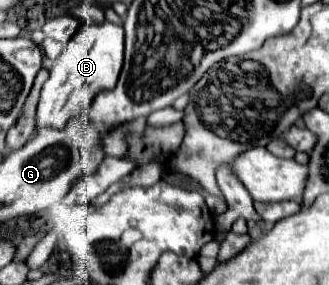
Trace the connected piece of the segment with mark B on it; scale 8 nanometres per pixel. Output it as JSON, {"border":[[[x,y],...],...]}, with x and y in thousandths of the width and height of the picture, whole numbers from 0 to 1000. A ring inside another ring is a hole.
{"border":[[[310,74],[304,88],[249,88],[207,158],[188,172],[182,200],[152,242],[152,270],[128,305],[109,439],[116,446],[195,446],[213,411],[249,396],[249,382],[280,368],[286,333],[304,312],[340,312],[359,284],[377,200],[377,102],[371,88]]]}

